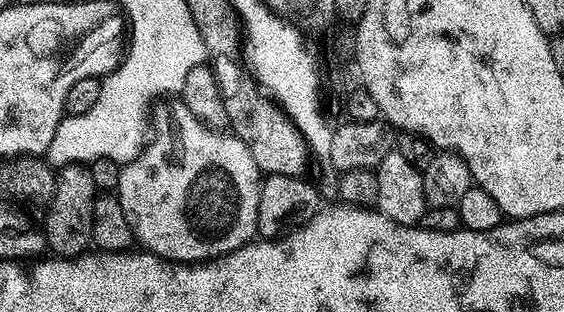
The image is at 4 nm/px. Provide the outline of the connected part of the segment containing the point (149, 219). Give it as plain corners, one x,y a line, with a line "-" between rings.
172,101
169,103
172,103
169,107
164,107
161,111
159,108
155,112
154,134
151,136
150,142
145,147
144,152
134,161
121,166
120,180
116,186
115,194
118,196
122,205
122,213
126,213
126,221
130,221
133,240
137,244
141,243
144,246
141,248
147,254
156,255
162,260
173,263
203,263
205,259
216,259
219,255
225,255
239,247
245,247
247,243
251,243
257,238
258,197
260,196
262,173
258,169
254,157
250,157
250,149
238,136
224,129
205,126
204,123
198,121
198,117
194,117
194,113
190,113
190,109
186,109
186,105
182,101

